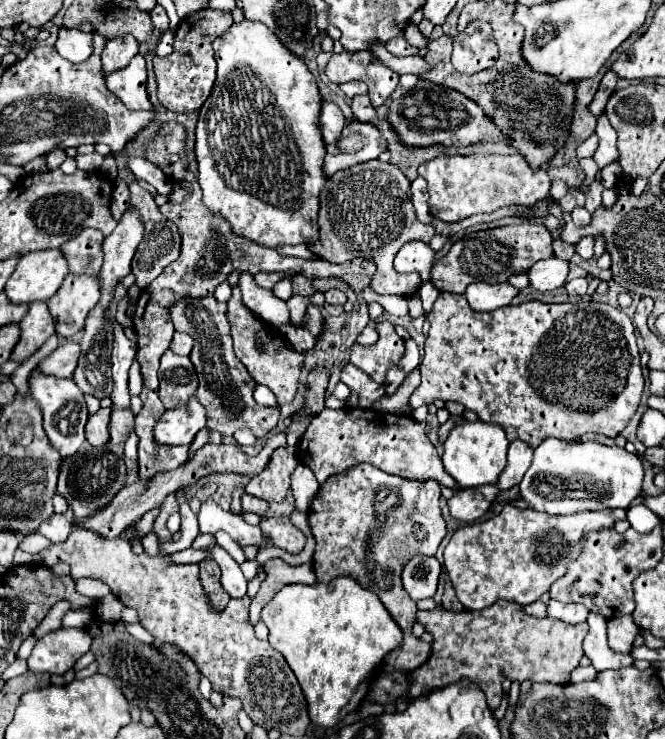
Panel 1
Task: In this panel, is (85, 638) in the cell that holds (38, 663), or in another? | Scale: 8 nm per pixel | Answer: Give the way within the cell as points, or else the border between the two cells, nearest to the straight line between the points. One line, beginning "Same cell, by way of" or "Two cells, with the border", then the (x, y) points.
Same cell, by way of (49, 662)

